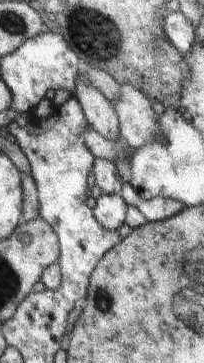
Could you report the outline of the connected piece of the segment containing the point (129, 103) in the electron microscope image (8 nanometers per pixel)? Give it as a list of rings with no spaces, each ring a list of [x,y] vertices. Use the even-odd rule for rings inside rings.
[[[133,84],[122,85],[121,99],[118,102],[114,102],[122,123],[122,137],[137,150],[156,142],[162,137],[161,115],[157,114],[157,111],[153,109],[151,102],[150,97]]]

